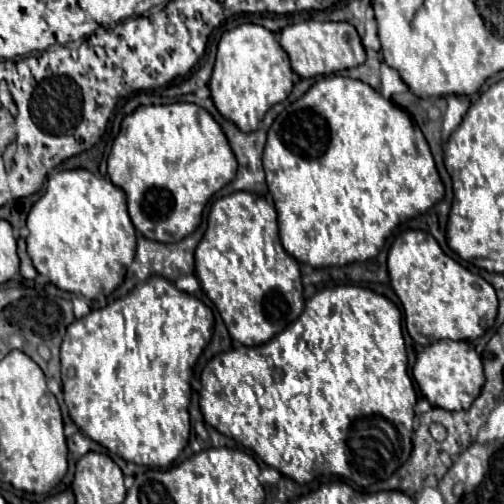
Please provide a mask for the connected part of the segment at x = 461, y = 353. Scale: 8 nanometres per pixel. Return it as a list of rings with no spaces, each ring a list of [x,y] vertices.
[[[439,340],[425,346],[423,352],[417,354],[413,378],[419,384],[423,396],[431,402],[431,406],[439,406],[443,410],[467,410],[481,394],[481,388],[485,384],[483,362],[479,354],[469,342],[455,340]]]

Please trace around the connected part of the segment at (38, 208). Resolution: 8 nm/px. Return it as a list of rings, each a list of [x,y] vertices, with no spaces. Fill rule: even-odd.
[[[63,170],[53,172],[47,178],[45,194],[33,204],[27,216],[27,252],[39,274],[47,274],[51,282],[67,292],[81,294],[89,300],[101,300],[109,296],[123,280],[127,268],[135,258],[135,228],[127,214],[125,192],[109,178],[99,178],[89,170]]]

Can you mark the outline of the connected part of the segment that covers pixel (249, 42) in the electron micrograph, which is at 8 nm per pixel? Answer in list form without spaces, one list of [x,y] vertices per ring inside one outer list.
[[[241,24],[221,36],[209,88],[217,110],[225,118],[235,122],[241,130],[257,130],[265,112],[291,94],[293,70],[287,52],[271,30],[257,24]]]

